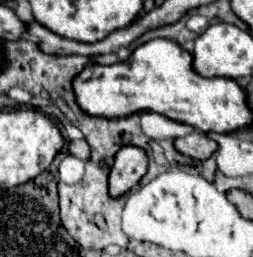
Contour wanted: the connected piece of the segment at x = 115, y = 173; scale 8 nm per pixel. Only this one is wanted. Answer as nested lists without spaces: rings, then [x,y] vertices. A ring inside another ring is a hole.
[[[122,147],[116,155],[108,177],[108,193],[110,197],[120,197],[130,191],[144,177],[148,167],[148,159],[140,147]]]

